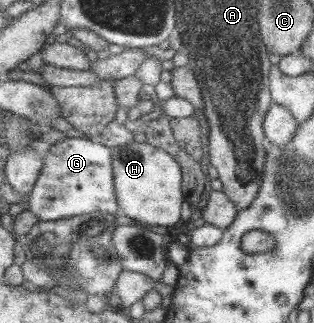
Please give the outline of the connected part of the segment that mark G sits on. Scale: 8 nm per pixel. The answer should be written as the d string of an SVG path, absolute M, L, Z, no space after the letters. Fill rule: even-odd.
M84 136L66 137L44 152L44 166L36 179L29 207L40 221L53 221L98 211L115 214L118 210L111 148Z

